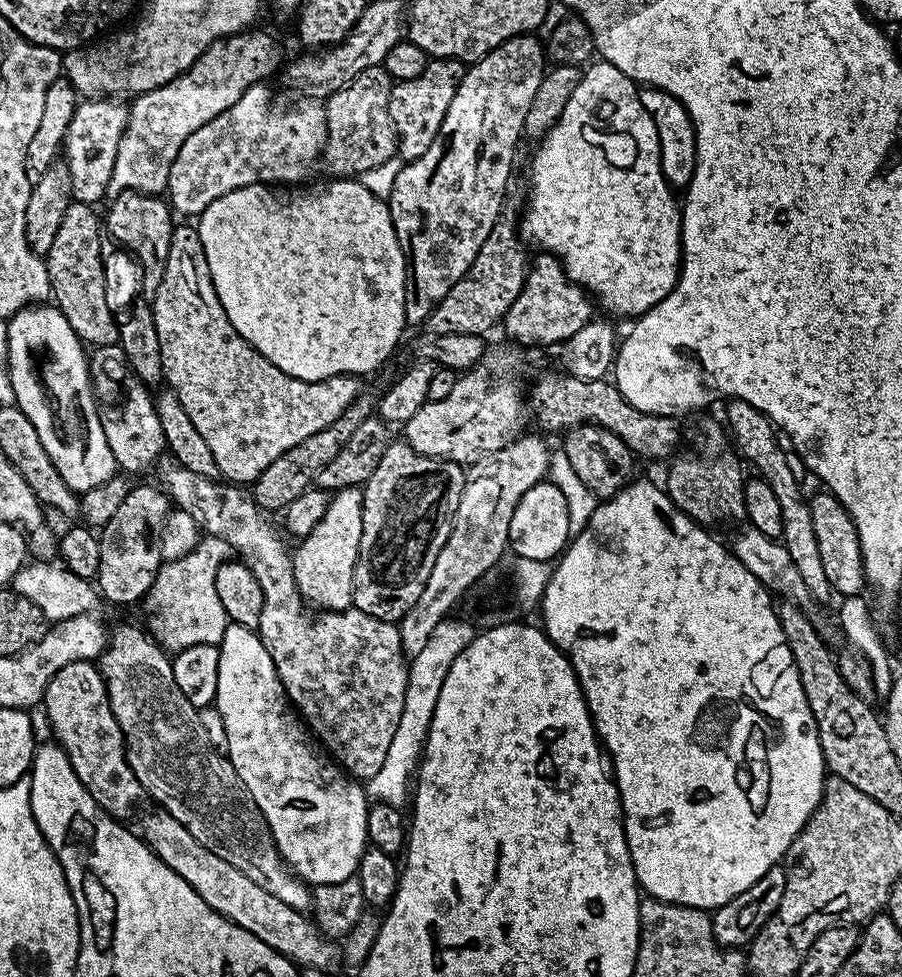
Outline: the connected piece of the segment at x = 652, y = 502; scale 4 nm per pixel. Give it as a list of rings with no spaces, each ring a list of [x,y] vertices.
[[[633,479],[631,484],[625,486],[623,492],[619,492],[616,496],[609,496],[603,502],[597,503],[596,509],[593,510],[593,514],[589,518],[588,527],[578,535],[571,537],[570,543],[563,549],[563,552],[565,551],[564,557],[555,561],[553,576],[545,588],[544,595],[539,600],[538,612],[544,615],[542,630],[572,662],[572,669],[576,671],[580,689],[592,715],[592,725],[595,726],[596,735],[602,741],[603,751],[610,757],[610,767],[614,773],[624,817],[624,837],[628,843],[630,858],[636,871],[637,885],[654,900],[664,900],[667,904],[681,904],[691,908],[715,910],[726,902],[730,902],[730,898],[742,894],[742,890],[750,890],[750,886],[754,886],[754,882],[758,882],[758,878],[762,878],[762,874],[766,874],[766,870],[777,867],[783,861],[785,854],[788,853],[788,847],[792,845],[796,835],[804,829],[804,823],[812,817],[812,811],[820,804],[820,795],[824,793],[826,769],[822,747],[819,746],[818,726],[815,724],[814,714],[811,713],[806,691],[799,680],[799,668],[791,656],[790,646],[784,640],[783,628],[777,616],[777,609],[774,607],[773,597],[768,589],[762,586],[762,582],[758,582],[758,578],[754,578],[754,574],[750,574],[750,570],[746,570],[746,566],[742,566],[742,562],[733,554],[731,547],[725,541],[723,544],[722,541],[715,540],[708,532],[711,531],[707,527],[697,524],[686,513],[676,508],[674,502],[668,497],[668,493],[657,481],[655,484],[652,480]]]

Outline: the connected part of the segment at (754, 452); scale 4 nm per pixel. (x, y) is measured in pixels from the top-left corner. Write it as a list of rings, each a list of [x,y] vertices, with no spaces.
[[[732,398],[727,401],[727,404],[726,428],[734,441],[734,447],[749,465],[752,463],[760,471],[757,472],[759,479],[765,480],[770,486],[770,490],[774,490],[778,503],[782,505],[782,543],[786,546],[790,558],[794,558],[794,566],[798,566],[798,574],[802,574],[802,582],[806,582],[806,588],[810,590],[813,601],[817,605],[824,604],[828,599],[833,599],[834,593],[829,579],[826,578],[822,558],[818,554],[818,538],[814,538],[814,522],[810,518],[810,503],[806,496],[804,500],[804,492],[800,489],[801,477],[796,476],[794,470],[790,470],[788,452],[777,429],[768,419],[768,415],[758,411],[754,406],[750,406],[750,402]]]

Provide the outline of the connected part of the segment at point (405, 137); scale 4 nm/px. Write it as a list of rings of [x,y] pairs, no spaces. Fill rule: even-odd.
[[[432,58],[425,63],[422,74],[393,83],[387,107],[396,131],[396,150],[404,162],[422,158],[422,154],[430,150],[430,142],[434,142],[442,118],[446,118],[446,110],[450,110],[450,101],[454,99],[465,71],[465,61]]]

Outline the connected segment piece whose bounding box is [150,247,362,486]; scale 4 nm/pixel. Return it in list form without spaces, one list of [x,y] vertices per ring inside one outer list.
[[[197,247],[194,254],[198,265],[191,264],[188,260],[176,260],[176,256],[172,254],[166,258],[166,266],[162,274],[162,286],[158,286],[155,296],[151,297],[150,300],[154,325],[157,327],[158,341],[161,346],[162,370],[164,371],[163,383],[176,395],[178,402],[182,402],[182,407],[186,410],[190,422],[194,422],[198,434],[202,434],[203,440],[210,445],[210,451],[214,453],[214,462],[218,462],[221,477],[237,486],[248,486],[258,479],[259,475],[276,458],[285,454],[286,450],[292,446],[297,446],[298,442],[305,441],[312,434],[318,433],[318,430],[325,430],[326,426],[330,426],[354,402],[354,398],[360,395],[362,385],[360,385],[361,381],[354,376],[331,376],[325,380],[299,380],[282,370],[278,370],[278,366],[274,366],[274,362],[267,360],[259,350],[250,346],[250,342],[246,342],[246,338],[242,338],[242,334],[238,334],[238,330],[234,330],[234,326],[230,322],[230,318],[226,318],[226,310],[222,310],[222,302],[214,290],[214,282],[210,278],[210,266],[206,264],[206,250]]]

